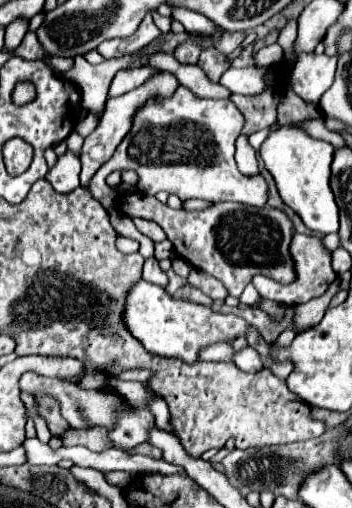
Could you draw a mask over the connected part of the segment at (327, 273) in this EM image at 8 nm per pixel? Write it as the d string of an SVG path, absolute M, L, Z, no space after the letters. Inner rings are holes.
M294 234L292 238L292 244L290 244L290 252L292 252L292 258L294 258L294 266L296 266L296 274L298 274L298 280L294 284L288 284L288 286L282 286L280 282L276 280L270 280L270 278L264 278L264 276L254 276L252 284L258 288L258 292L268 298L268 300L274 300L274 302L282 302L286 306L295 306L308 302L313 298L322 296L330 282L336 280L336 272L332 270L332 252L322 244L322 236L306 236L306 234Z

